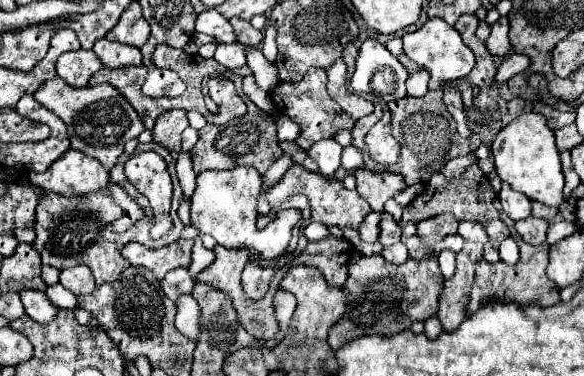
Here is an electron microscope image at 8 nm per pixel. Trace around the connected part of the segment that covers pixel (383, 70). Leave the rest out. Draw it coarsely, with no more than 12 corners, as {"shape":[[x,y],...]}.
{"shape":[[375,38],[361,44],[353,92],[405,98],[407,70]]}

